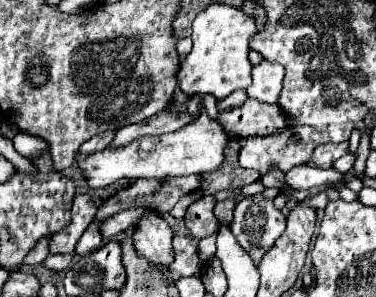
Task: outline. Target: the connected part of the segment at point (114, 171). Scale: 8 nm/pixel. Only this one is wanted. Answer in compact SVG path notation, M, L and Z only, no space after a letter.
M200 114L196 122L190 122L188 126L182 126L176 132L160 134L160 136L144 136L138 138L122 148L106 148L102 152L94 152L90 156L80 156L78 164L82 168L82 174L88 180L88 186L92 188L106 188L108 184L114 184L116 180L128 178L166 178L166 176L188 176L188 174L202 174L218 170L224 162L224 150L228 148L228 142L232 138L226 134L224 126L220 122L210 120L208 114Z

